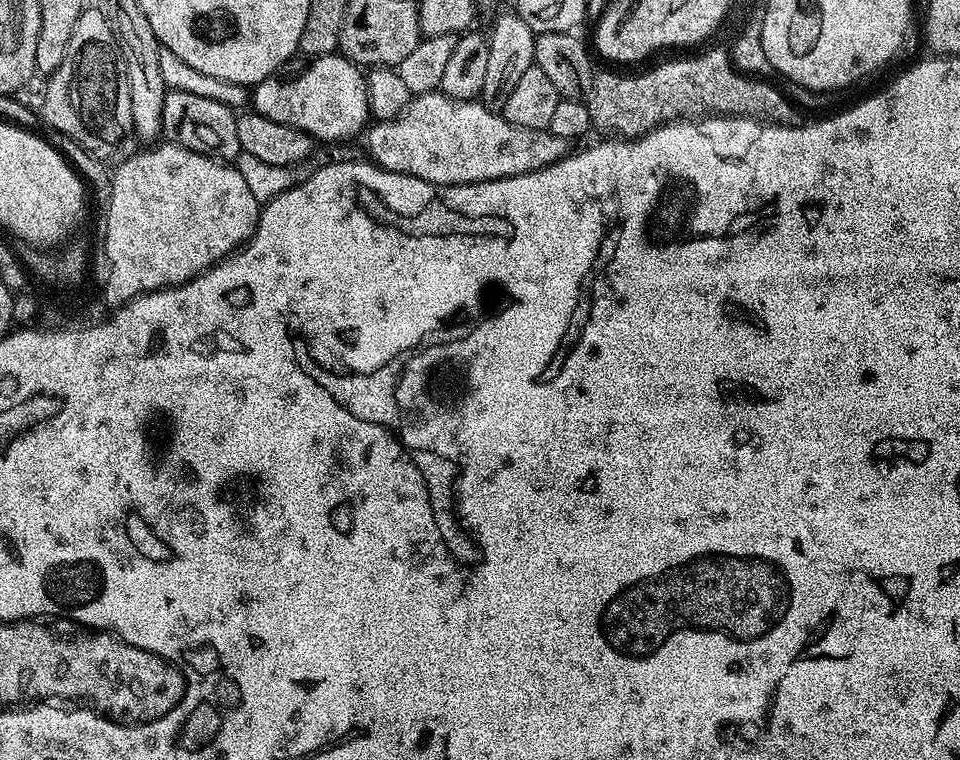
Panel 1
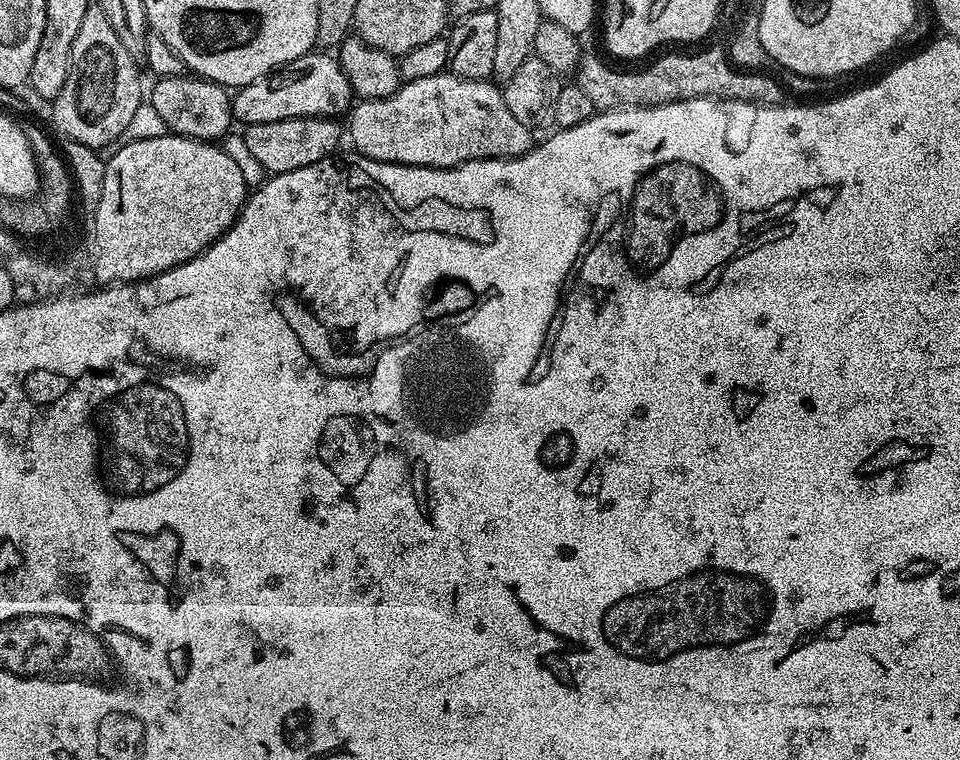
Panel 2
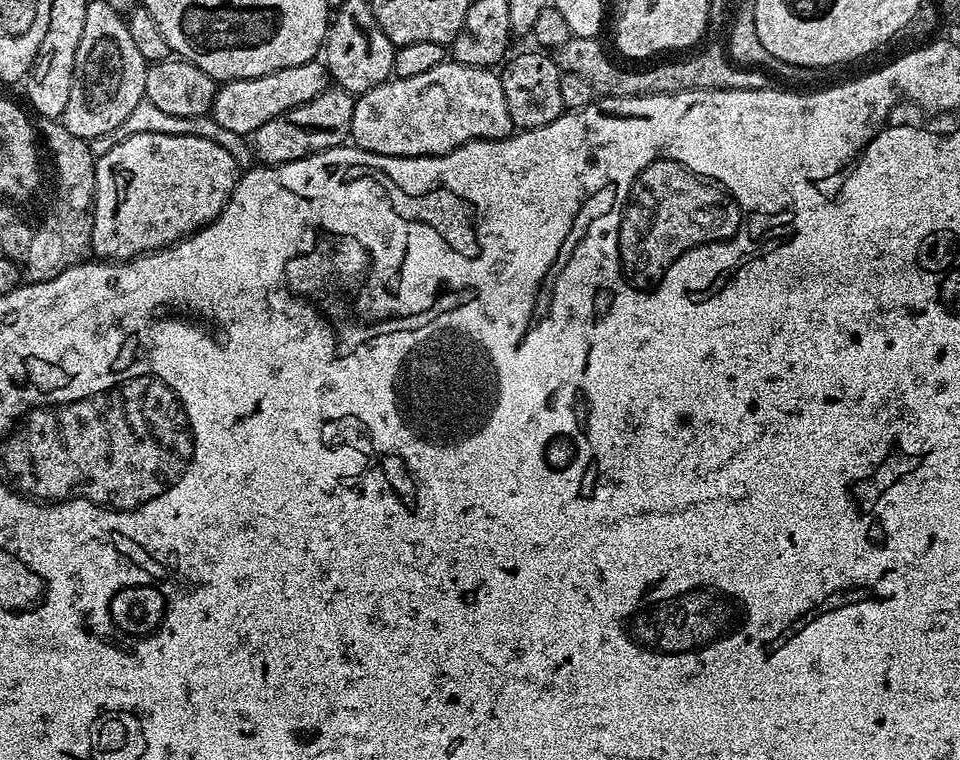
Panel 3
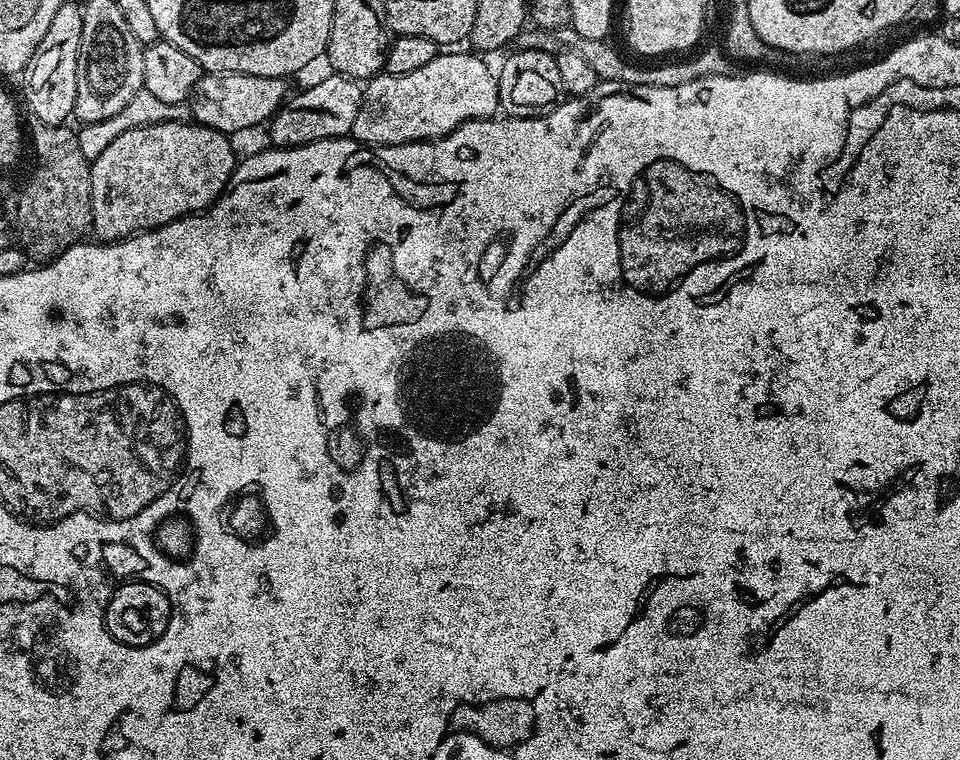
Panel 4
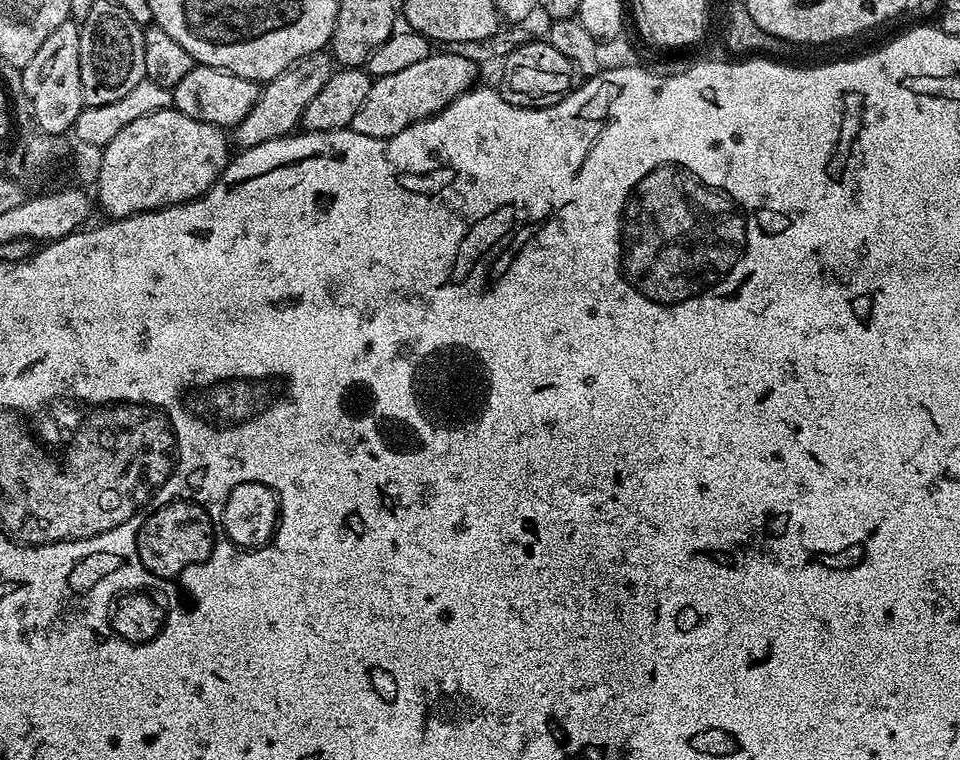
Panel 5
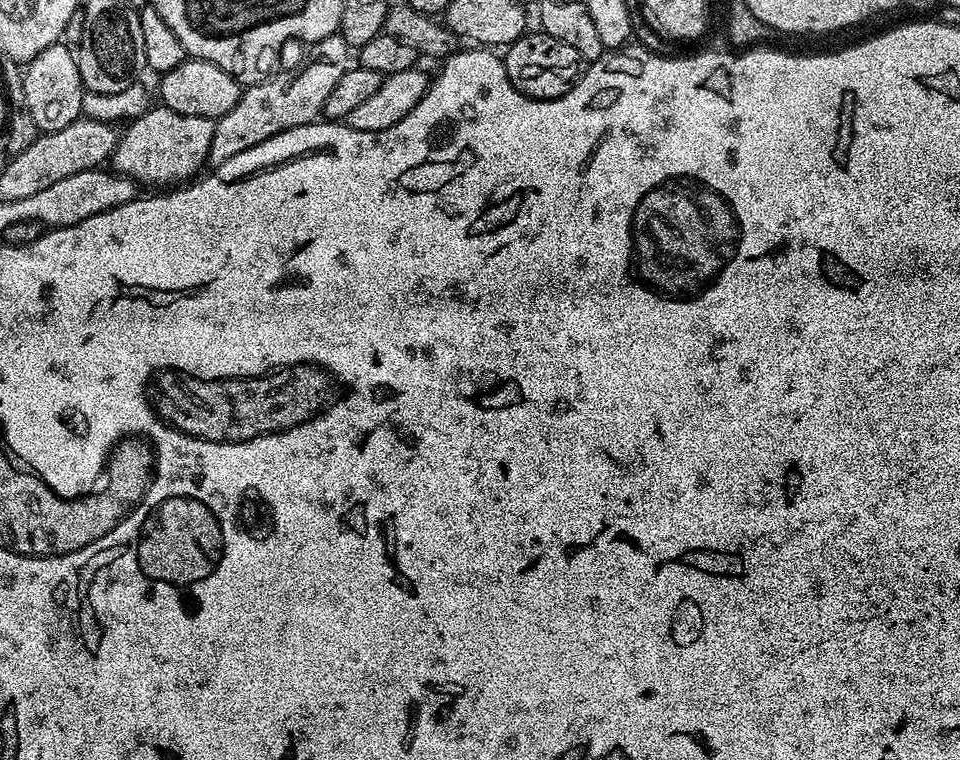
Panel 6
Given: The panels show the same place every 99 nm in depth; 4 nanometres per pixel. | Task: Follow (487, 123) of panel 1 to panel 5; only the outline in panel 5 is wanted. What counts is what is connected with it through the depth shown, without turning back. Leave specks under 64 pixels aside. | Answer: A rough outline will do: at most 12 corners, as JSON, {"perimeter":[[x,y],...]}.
{"perimeter":[[436,50],[377,77],[349,128],[392,137],[477,83],[475,62]]}

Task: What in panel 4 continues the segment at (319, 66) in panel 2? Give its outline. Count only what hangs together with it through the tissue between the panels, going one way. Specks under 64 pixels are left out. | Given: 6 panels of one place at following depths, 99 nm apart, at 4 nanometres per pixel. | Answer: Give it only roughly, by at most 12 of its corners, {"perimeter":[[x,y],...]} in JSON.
{"perimeter":[[201,75],[191,119],[225,134],[267,125],[290,89],[278,76]]}

